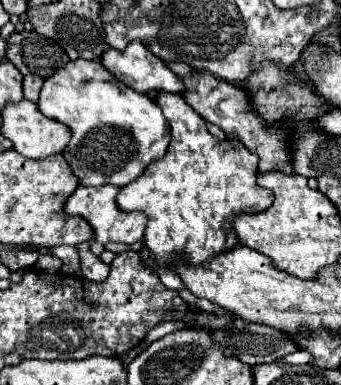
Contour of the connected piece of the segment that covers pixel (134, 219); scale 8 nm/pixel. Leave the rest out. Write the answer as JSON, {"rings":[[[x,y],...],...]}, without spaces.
{"rings":[[[78,186],[76,192],[66,200],[66,212],[70,216],[82,216],[90,222],[92,230],[94,230],[94,240],[108,244],[108,242],[124,242],[124,244],[134,244],[136,240],[142,240],[144,236],[144,228],[148,224],[146,214],[138,214],[138,212],[122,212],[116,204],[116,194],[118,194],[118,186]]]}

